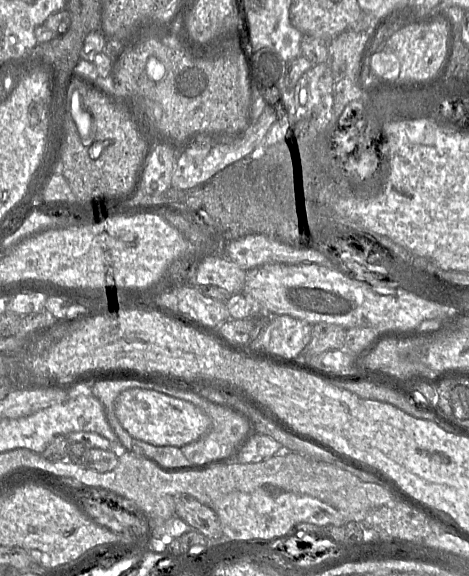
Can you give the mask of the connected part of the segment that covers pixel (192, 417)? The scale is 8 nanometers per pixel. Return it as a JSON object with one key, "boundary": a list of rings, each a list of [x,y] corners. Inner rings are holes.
{"boundary":[[[130,388],[123,391],[116,400],[115,414],[133,438],[156,446],[181,448],[200,439],[212,427],[210,417],[192,403],[151,389]]]}

